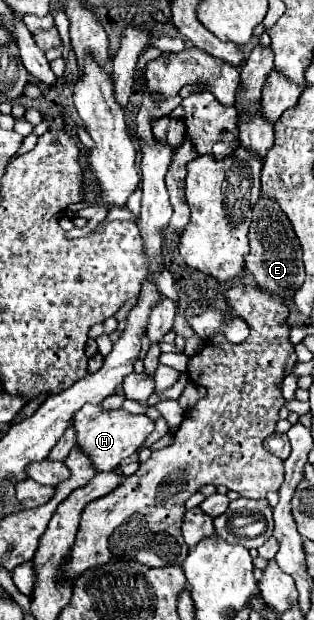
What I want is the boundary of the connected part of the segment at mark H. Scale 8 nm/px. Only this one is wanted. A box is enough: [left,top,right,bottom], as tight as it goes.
[73,405,155,471]

